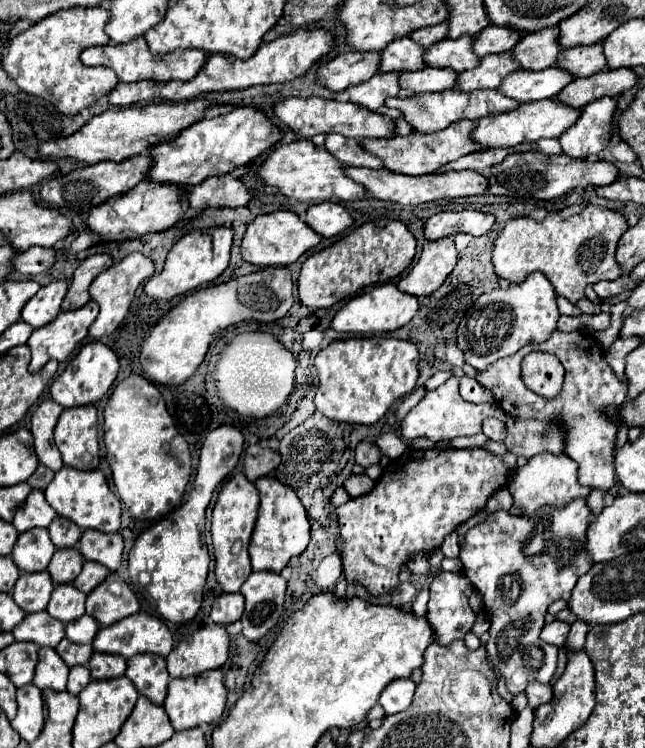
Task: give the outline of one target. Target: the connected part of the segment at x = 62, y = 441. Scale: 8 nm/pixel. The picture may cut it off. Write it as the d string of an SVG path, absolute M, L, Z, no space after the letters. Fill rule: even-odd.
M70 407L64 409L56 429L54 443L62 455L64 465L92 471L98 469L98 435L96 435L96 407Z

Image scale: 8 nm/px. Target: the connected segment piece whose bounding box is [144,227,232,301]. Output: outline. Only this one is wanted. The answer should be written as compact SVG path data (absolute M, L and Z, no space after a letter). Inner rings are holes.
M212 227L186 233L180 241L174 243L170 249L164 269L160 275L154 275L144 285L144 293L152 299L172 299L178 295L186 295L210 281L214 281L230 263L230 249L232 249L232 231L226 227Z

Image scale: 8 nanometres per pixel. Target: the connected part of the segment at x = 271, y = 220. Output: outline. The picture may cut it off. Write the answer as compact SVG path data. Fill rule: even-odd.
M274 211L268 215L258 215L246 229L246 235L242 239L242 257L248 263L254 263L258 267L286 267L294 263L302 253L314 249L322 237L310 229L300 217L292 211Z

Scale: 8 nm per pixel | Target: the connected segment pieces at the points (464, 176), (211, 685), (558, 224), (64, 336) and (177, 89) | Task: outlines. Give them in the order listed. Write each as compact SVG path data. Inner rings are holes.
M346 167L346 175L352 177L356 183L364 185L370 197L400 203L400 205L420 205L420 203L430 203L430 201L436 201L436 199L484 195L488 191L488 179L484 175L480 175L478 171L446 171L446 173L428 173L428 175L408 177L408 175L392 173L388 169Z
M212 669L212 671L206 671L196 677L172 679L168 685L168 697L164 701L164 709L176 731L192 729L202 723L220 721L220 717L224 713L224 705L226 705L226 687L224 687L224 675L220 669Z
M596 205L566 207L566 209L558 211L558 213L548 213L542 221L534 221L530 217L510 219L506 223L504 231L494 241L494 251L492 251L494 273L500 279L508 279L510 283L520 283L532 271L540 271L554 285L554 289L556 289L556 293L560 297L566 297L568 301L576 303L578 299L584 297L584 287L586 285L594 285L600 279L614 281L616 277L620 277L622 269L616 263L614 253L616 253L616 243L618 243L618 239L622 237L622 233L626 229L628 229L628 223L626 223L626 219L620 213L610 211L606 207L596 207Z
M90 301L76 311L62 311L50 325L34 329L28 339L32 351L30 371L40 371L50 359L66 361L76 345L88 335L88 327L98 317L98 305Z
M298 29L288 35L280 35L270 43L264 43L254 57L242 61L232 55L210 55L204 69L200 73L186 81L172 81L172 83L154 83L154 81L136 81L136 83L118 83L116 89L108 95L110 105L116 107L128 107L138 101L152 101L152 99L164 99L164 101L188 101L194 97L200 97L204 93L214 91L232 91L232 89L248 89L252 85L266 85L266 83L284 83L292 81L300 75L304 75L318 59L326 57L334 49L334 35L326 29Z

